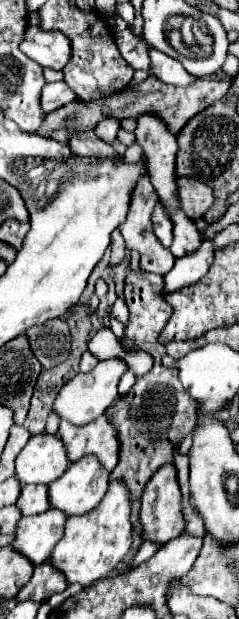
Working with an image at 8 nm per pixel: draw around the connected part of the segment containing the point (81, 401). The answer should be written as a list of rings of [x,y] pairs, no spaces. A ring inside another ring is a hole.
[[[109,358],[109,360],[101,360],[91,372],[87,374],[77,374],[73,376],[57,394],[55,404],[53,404],[53,412],[57,412],[61,418],[69,420],[71,424],[87,424],[91,420],[95,420],[97,416],[105,414],[105,410],[115,402],[117,394],[117,384],[121,380],[121,376],[129,370],[127,362],[123,358]]]

